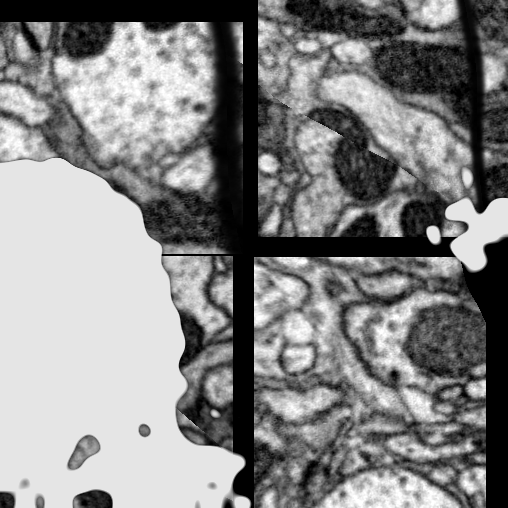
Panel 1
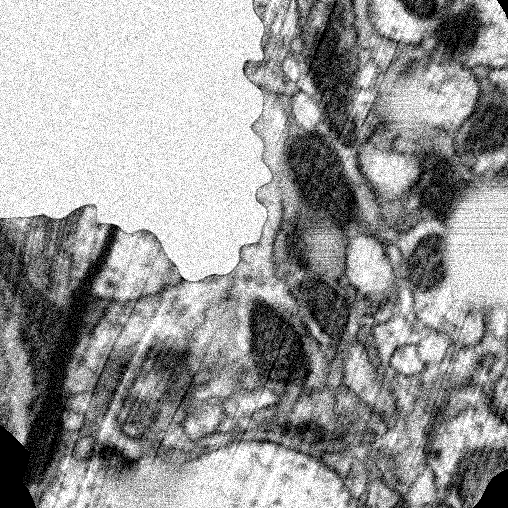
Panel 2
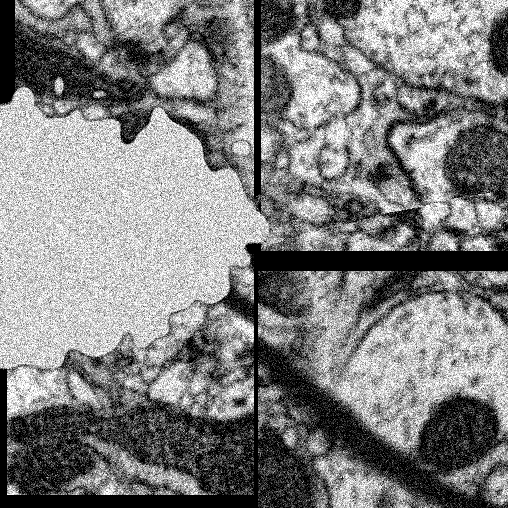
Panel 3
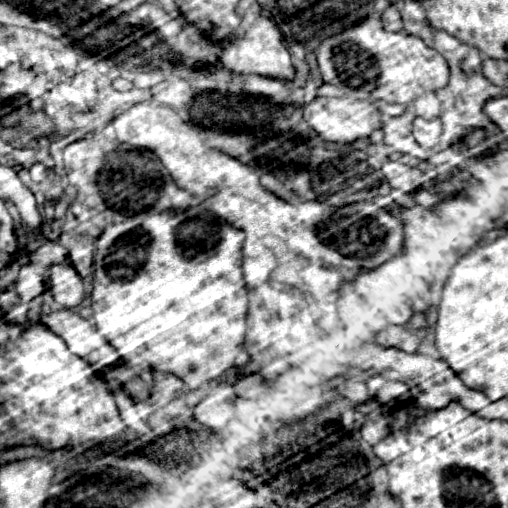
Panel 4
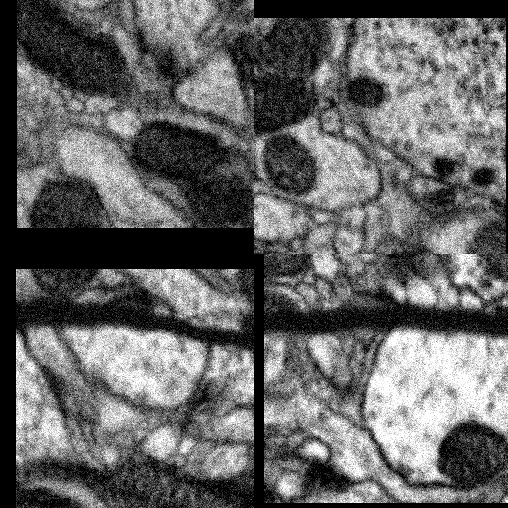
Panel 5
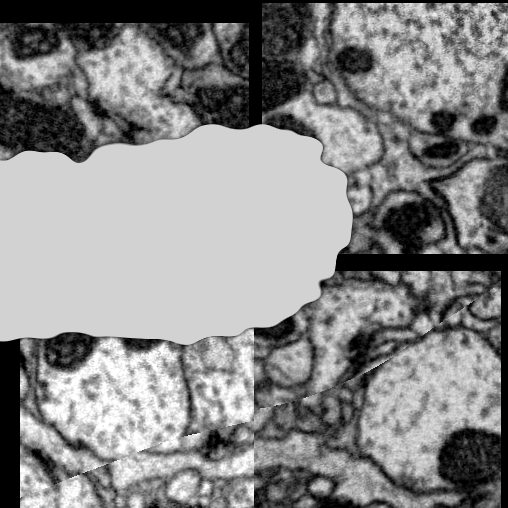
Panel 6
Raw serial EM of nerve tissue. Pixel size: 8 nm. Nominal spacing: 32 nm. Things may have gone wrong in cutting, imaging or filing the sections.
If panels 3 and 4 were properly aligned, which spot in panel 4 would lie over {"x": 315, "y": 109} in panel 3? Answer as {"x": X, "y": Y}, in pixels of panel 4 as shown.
{"x": 403, "y": 86}

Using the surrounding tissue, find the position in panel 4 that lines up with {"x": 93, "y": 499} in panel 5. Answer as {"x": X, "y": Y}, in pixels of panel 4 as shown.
{"x": 156, "y": 469}

